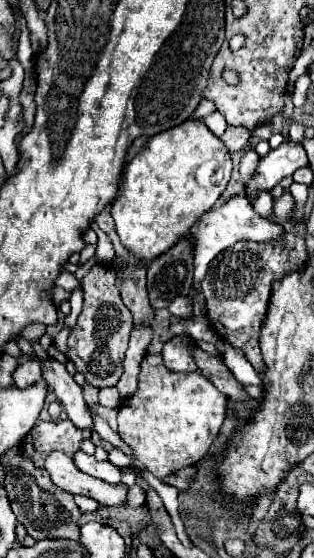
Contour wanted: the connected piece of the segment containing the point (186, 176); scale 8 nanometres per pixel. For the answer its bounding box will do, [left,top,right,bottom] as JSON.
[110,119,232,263]

